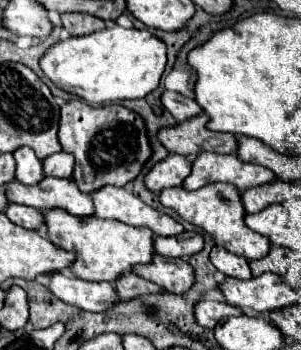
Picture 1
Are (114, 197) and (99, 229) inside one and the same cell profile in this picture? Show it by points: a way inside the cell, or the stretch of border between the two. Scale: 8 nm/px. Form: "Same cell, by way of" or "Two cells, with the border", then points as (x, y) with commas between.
Two cells, with the border (95, 215), (97, 218), (118, 220), (119, 222), (122, 222), (123, 224), (128, 224), (129, 226), (139, 228), (150, 228), (156, 234), (156, 237)

